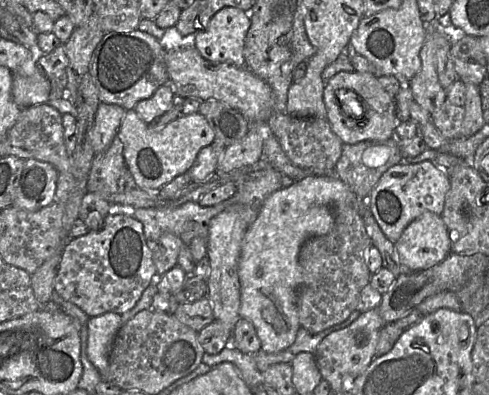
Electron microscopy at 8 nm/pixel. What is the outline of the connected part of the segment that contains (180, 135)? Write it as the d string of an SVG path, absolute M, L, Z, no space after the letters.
M127 110L117 134L124 145L124 160L136 184L148 191L158 191L176 176L186 173L200 150L210 145L215 133L200 113L181 114L160 130L152 130L135 110Z

